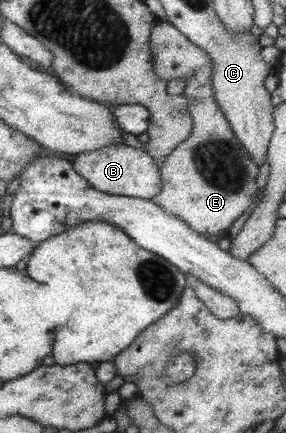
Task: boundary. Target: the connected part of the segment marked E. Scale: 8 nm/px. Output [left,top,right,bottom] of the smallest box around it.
[149,21,260,238]

